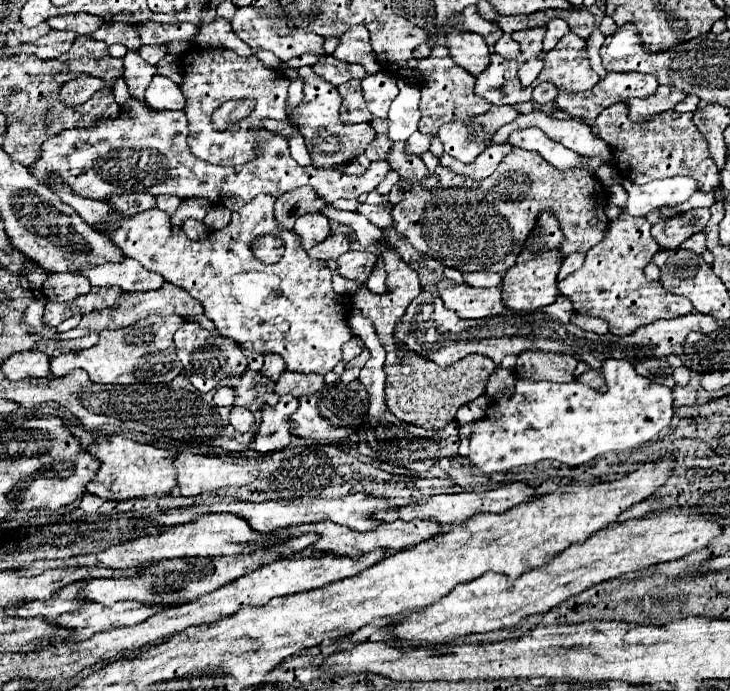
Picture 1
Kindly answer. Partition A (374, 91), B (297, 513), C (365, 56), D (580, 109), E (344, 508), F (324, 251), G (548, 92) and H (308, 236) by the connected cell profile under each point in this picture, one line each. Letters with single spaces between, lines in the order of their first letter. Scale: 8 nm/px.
A
B E
C
D
F
G
H

